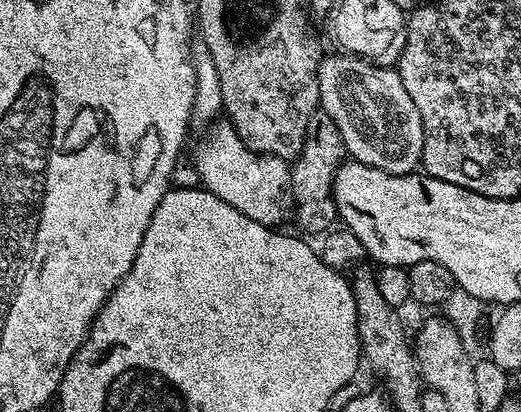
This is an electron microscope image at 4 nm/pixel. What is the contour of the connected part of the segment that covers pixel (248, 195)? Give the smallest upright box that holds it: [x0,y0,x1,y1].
[191,121,290,229]

